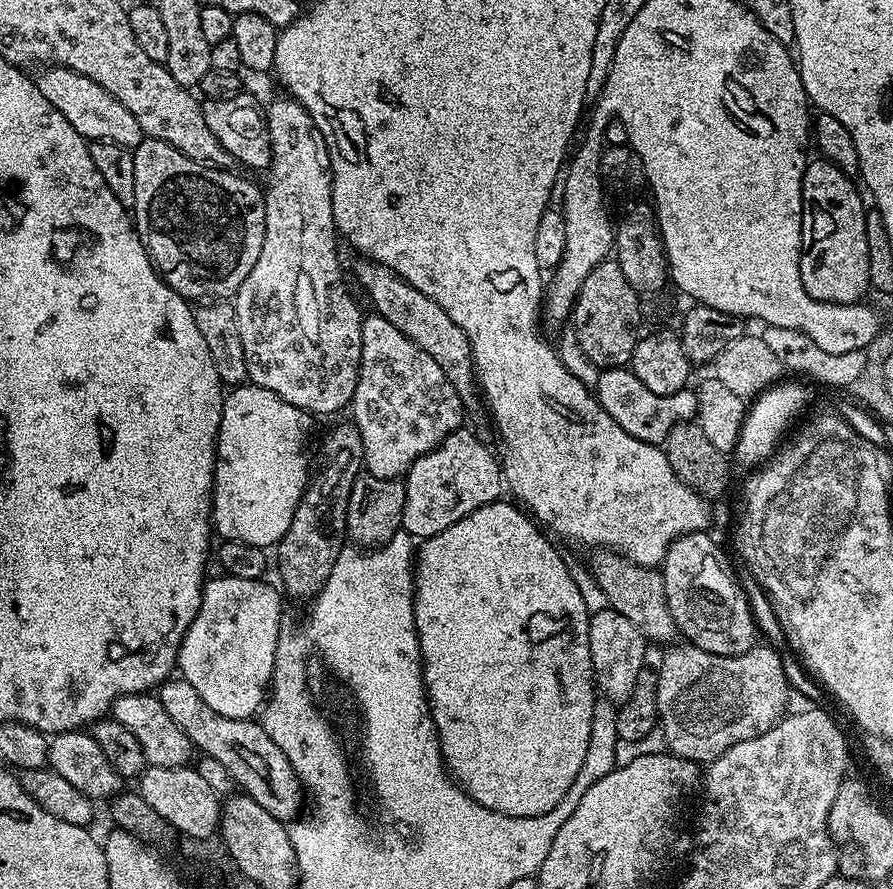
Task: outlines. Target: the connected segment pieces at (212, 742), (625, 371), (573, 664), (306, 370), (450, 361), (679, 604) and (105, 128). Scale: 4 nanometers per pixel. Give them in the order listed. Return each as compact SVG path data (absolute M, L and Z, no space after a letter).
M183 678L165 680L158 689L158 695L162 706L166 708L166 714L170 714L182 734L190 738L193 749L222 762L230 772L235 787L243 795L254 798L262 810L270 810L274 818L285 822L291 821L301 811L300 803L306 800L305 789L286 754L282 754L270 734L266 734L263 723L255 719L239 720L217 714L215 710L210 710L210 706L206 706L206 702L202 702L202 698L198 698L198 690L194 690L194 686L190 686L190 682Z
M628 366L603 369L597 378L594 395L602 410L606 410L606 414L610 414L610 418L614 418L614 422L618 422L618 426L626 430L626 434L634 434L634 438L657 446L663 445L664 439L676 424L691 421L698 406L698 398L691 387L669 396L659 396L646 390L646 386L642 386L640 379Z
M504 503L482 506L466 514L466 518L454 522L454 526L446 526L442 534L427 537L421 543L424 544L421 548L419 545L414 556L412 627L418 634L420 658L424 661L424 690L432 708L432 720L436 724L445 768L472 799L490 810L507 816L541 816L554 810L554 806L562 802L566 790L570 790L574 778L578 778L578 769L586 759L586 746L590 746L590 722L598 699L598 689L594 683L590 662L590 609L586 602L582 602L578 586L574 586L569 561L566 562L560 557L559 550L547 540L549 537L541 531L537 521L521 511L515 503Z
M284 94L281 97L281 100L272 100L266 104L270 150L272 151L272 163L266 169L268 188L266 184L263 189L264 205L266 206L266 238L262 238L262 254L258 254L258 262L254 262L254 270L250 270L250 274L246 274L246 282L242 282L242 286L236 291L234 297L236 317L238 318L238 334L242 334L242 351L246 354L246 370L248 371L248 380L251 383L278 394L278 398L290 402L306 414L317 412L318 415L324 416L327 412L336 412L339 408L347 409L351 405L352 395L358 382L358 370L360 369L362 311L360 312L355 298L348 293L348 288L344 285L344 272L340 269L340 256L336 253L338 233L334 222L334 206L332 205L332 159L328 153L328 147L322 134L314 126L314 118L310 118L308 111L291 96Z
M367 258L357 259L356 280L368 291L372 299L375 315L386 318L386 322L392 323L397 330L402 330L406 338L413 340L419 348L426 350L438 366L442 366L442 374L450 378L454 390L459 394L465 405L472 406L478 400L478 385L472 363L472 347L458 322L434 302L434 298L426 298L422 290L414 290L410 282L406 282L390 266L382 266L376 260Z
M707 531L688 532L685 536L678 537L668 547L662 565L666 602L670 602L670 614L674 614L677 629L687 643L696 644L702 650L719 656L746 654L758 644L758 629L748 605L748 595L740 584L737 569L735 567L732 569L727 554L708 535Z
M55 66L41 72L44 73L35 77L38 90L42 90L46 102L50 102L50 106L54 106L54 110L58 110L58 114L62 114L62 118L66 118L66 122L70 122L70 126L74 126L84 140L114 142L131 149L137 148L145 140L142 126L138 126L138 118L134 118L134 114L130 114L130 110L126 110L126 106L122 106L122 102L118 102L110 90L86 78L86 74Z

